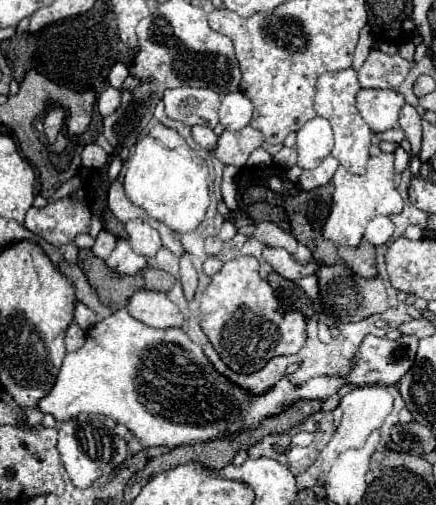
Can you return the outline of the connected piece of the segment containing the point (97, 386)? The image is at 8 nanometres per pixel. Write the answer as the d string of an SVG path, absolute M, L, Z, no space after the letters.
M116 310L104 320L96 322L92 328L86 330L86 342L82 348L68 352L62 368L58 372L56 384L48 396L44 396L38 404L38 408L44 414L52 414L58 422L76 418L80 412L86 414L104 414L114 418L118 424L124 424L144 448L150 446L194 446L198 442L210 442L224 438L226 434L238 434L246 430L254 430L264 418L276 416L282 410L290 408L298 400L324 400L338 392L342 382L352 384L398 384L398 380L410 370L414 356L416 356L418 338L416 336L402 336L398 340L378 338L378 336L366 336L356 358L358 364L352 368L352 374L348 378L330 378L330 376L318 376L304 384L292 384L288 378L280 378L268 392L252 394L234 382L230 382L226 376L216 372L212 362L206 358L204 350L194 344L184 330L178 328L166 328L156 330L140 320L132 318L128 310Z

